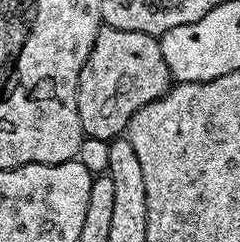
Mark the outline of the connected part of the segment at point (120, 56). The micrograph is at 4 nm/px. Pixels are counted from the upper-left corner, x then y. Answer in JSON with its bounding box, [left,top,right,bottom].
[77,25,173,142]

